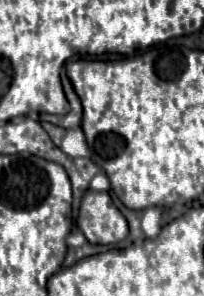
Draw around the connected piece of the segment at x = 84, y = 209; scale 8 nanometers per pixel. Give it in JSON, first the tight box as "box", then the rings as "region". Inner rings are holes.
{"box":[76,191,128,245],"region":[[[86,191],[76,223],[92,245],[118,243],[128,235],[128,223],[106,191]]]}

